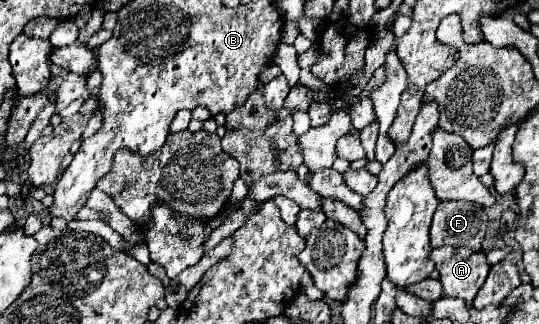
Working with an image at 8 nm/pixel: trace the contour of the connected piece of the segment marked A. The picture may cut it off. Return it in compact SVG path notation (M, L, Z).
M467 247L433 249L431 261L435 261L435 269L439 271L445 297L461 297L467 305L473 303L491 269L483 251Z

